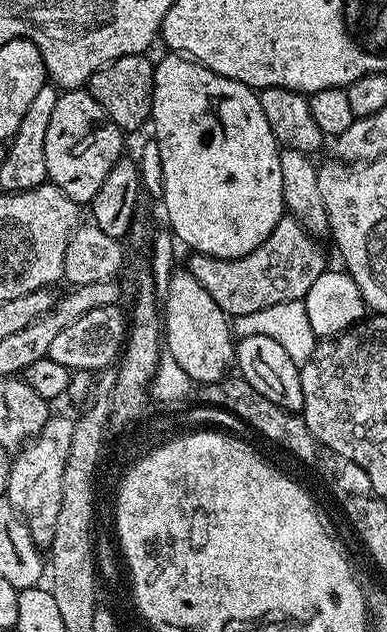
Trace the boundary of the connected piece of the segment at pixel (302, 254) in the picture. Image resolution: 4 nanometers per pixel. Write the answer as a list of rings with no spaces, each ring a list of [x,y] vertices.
[[[286,218],[276,222],[276,230],[272,230],[252,254],[244,254],[239,260],[194,254],[188,271],[200,286],[207,288],[213,301],[228,317],[256,314],[256,310],[268,310],[268,306],[280,306],[280,302],[305,301],[308,290],[312,290],[312,282],[328,268],[326,252],[318,244],[321,244],[319,237],[297,220]]]

